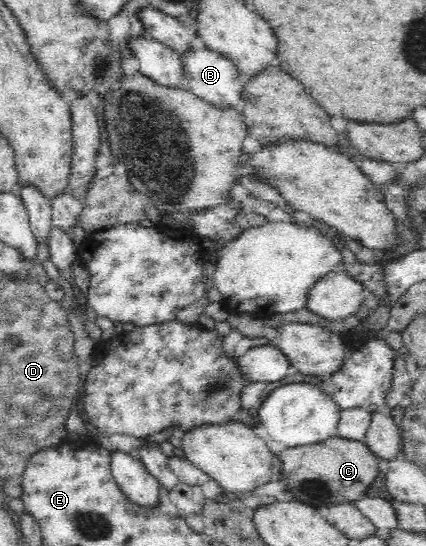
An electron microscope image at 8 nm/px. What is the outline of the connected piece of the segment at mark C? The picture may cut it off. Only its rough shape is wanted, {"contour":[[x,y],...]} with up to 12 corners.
{"contour":[[339,436],[278,456],[292,500],[354,502],[383,460]]}

